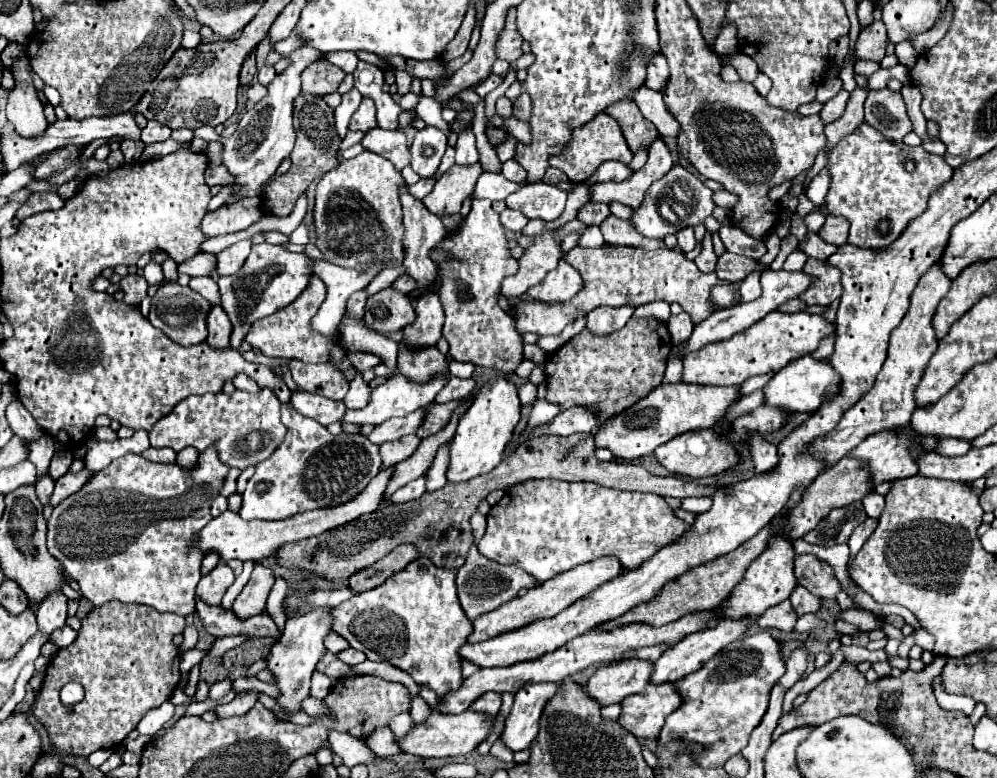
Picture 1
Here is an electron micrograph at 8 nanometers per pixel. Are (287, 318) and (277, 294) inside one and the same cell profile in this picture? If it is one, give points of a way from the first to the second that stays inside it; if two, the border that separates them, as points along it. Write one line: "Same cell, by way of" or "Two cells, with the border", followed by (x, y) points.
Two cells, with the border (259, 321), (264, 317), (272, 316), (272, 313), (280, 312), (280, 309), (288, 308), (288, 305), (294, 303), (305, 289)

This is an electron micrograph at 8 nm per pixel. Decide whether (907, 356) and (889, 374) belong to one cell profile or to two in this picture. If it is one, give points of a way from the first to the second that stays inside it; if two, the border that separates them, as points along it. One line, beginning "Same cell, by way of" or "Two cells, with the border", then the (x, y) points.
Same cell, by way of (900, 368)

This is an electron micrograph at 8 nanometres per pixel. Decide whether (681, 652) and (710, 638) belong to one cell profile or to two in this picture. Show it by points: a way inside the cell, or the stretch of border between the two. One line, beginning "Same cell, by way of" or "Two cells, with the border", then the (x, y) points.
Same cell, by way of (695, 647)

